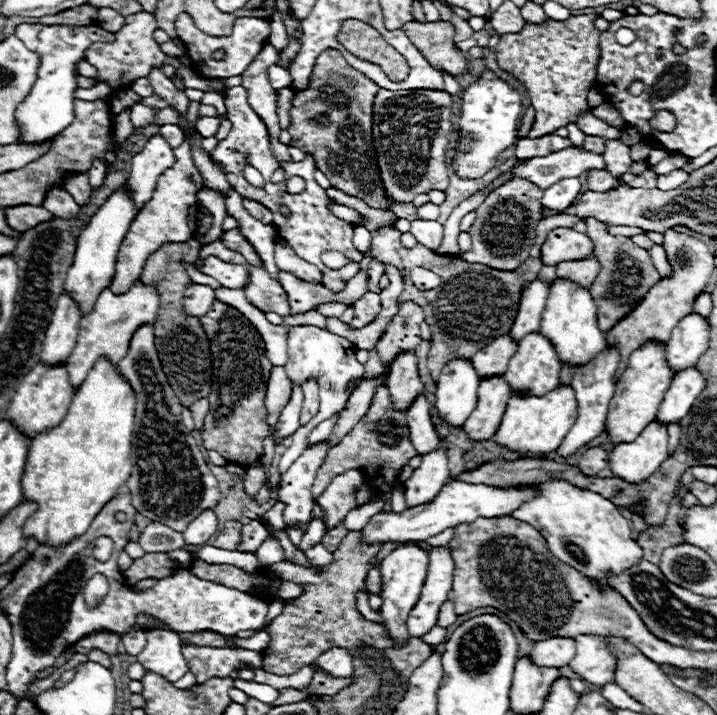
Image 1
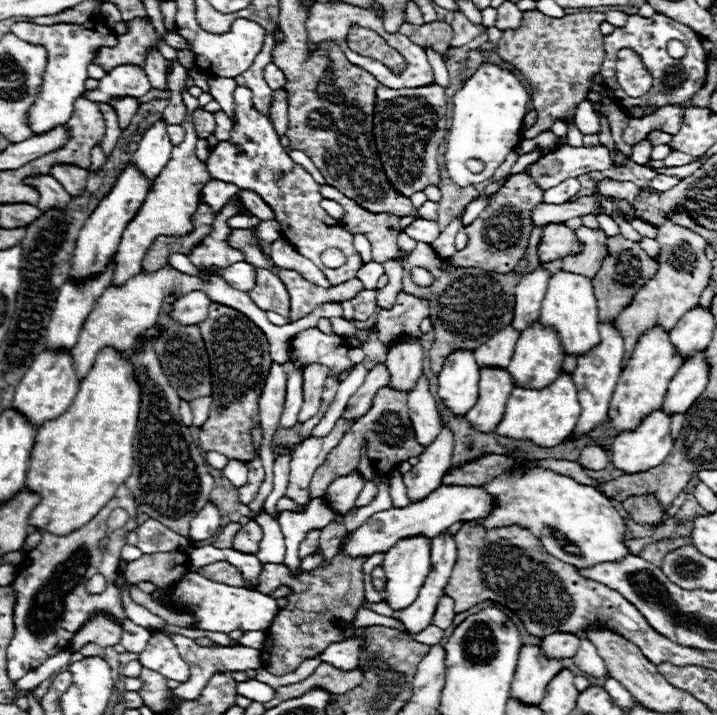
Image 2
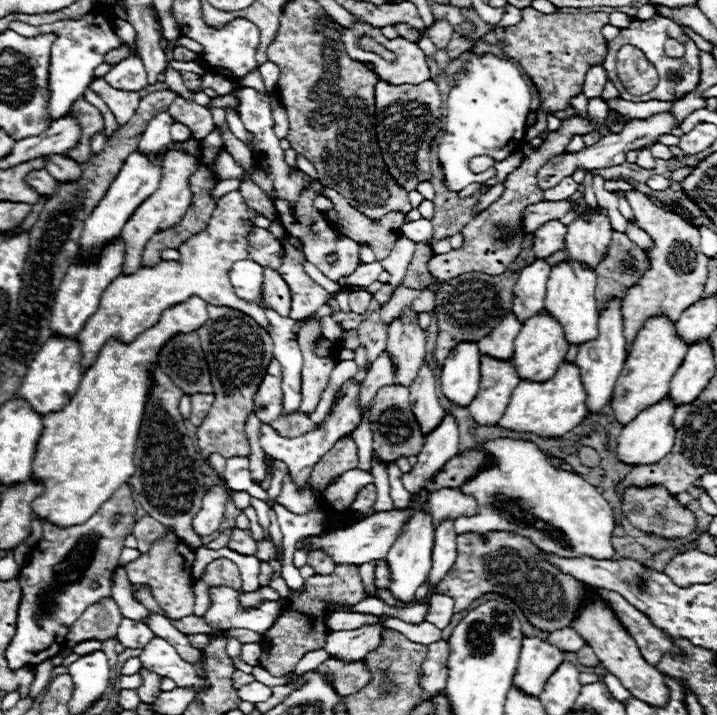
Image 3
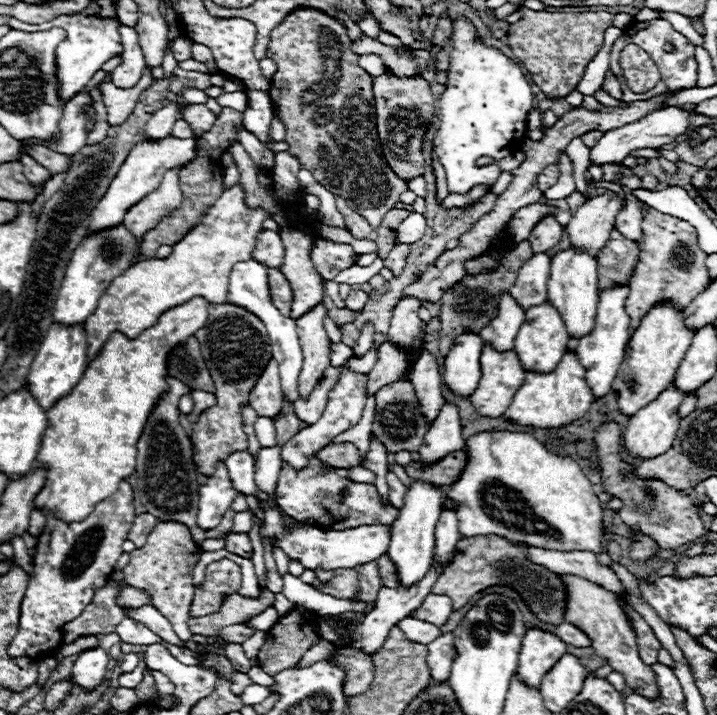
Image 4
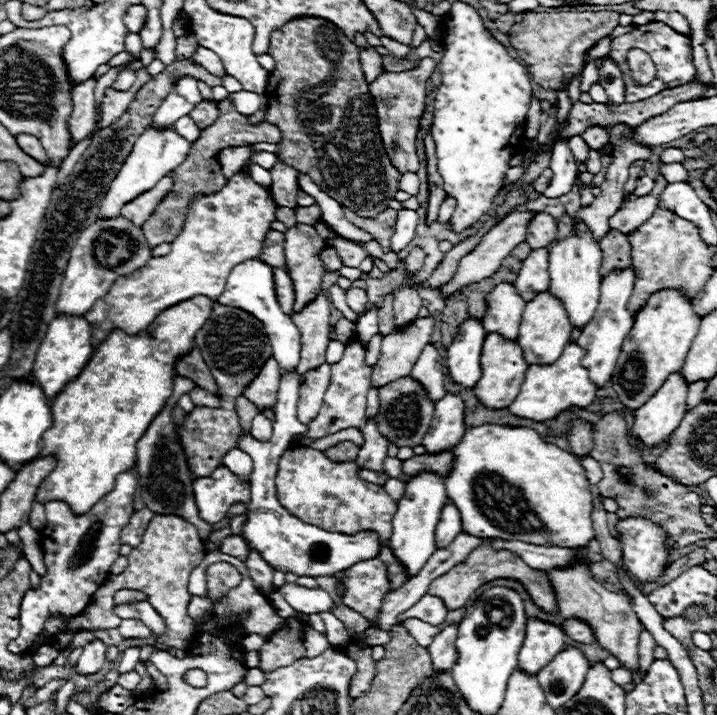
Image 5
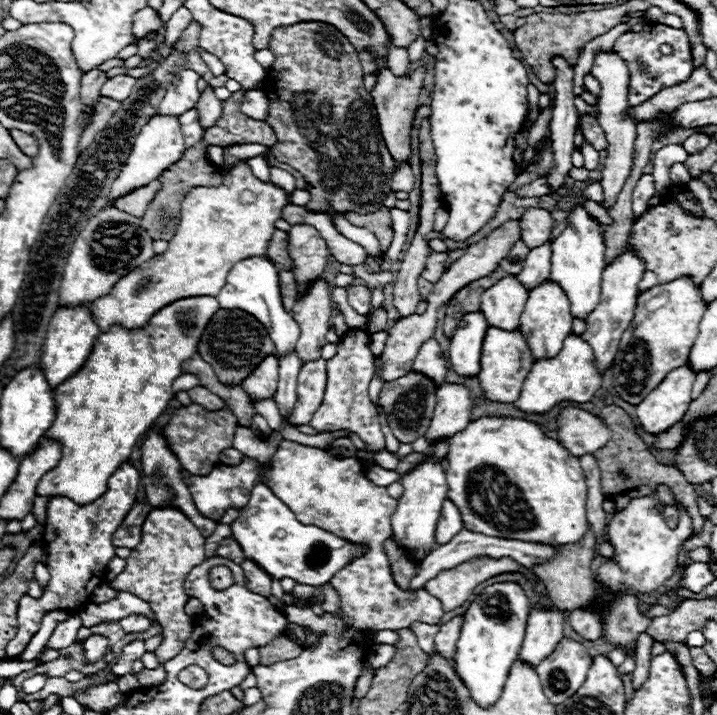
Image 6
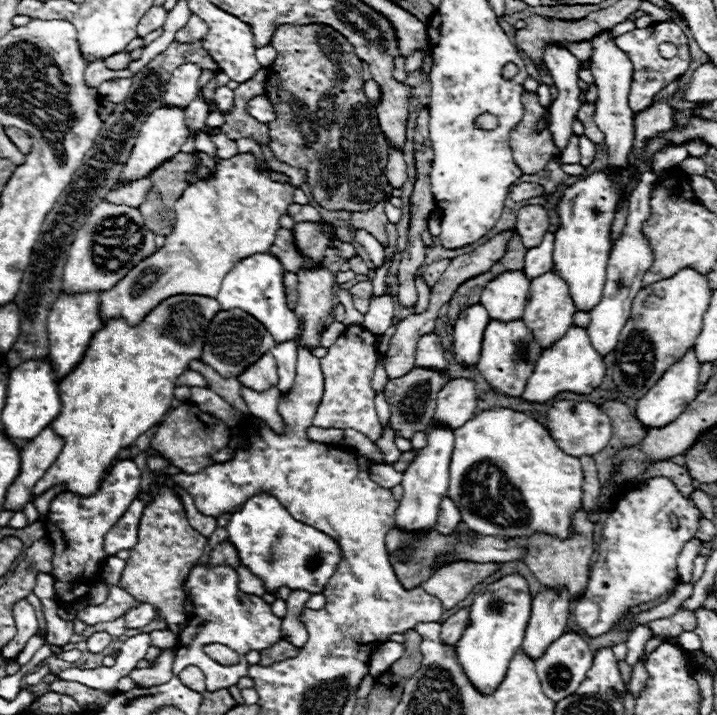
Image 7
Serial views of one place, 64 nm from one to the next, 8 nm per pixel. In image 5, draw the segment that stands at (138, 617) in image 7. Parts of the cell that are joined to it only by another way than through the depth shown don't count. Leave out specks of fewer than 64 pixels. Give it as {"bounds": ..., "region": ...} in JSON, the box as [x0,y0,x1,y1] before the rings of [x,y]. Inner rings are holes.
{"bounds":[118,618,152,638],"region":[[[134,618],[122,620],[120,626],[118,626],[118,630],[120,630],[120,634],[122,634],[124,638],[146,638],[146,636],[152,634],[152,630],[150,630],[144,622],[134,620]]]}

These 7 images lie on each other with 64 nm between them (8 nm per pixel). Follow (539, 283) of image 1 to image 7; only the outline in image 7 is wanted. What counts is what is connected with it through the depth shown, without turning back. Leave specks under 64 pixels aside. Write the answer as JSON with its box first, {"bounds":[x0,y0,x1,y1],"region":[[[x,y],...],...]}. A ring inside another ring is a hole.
{"bounds":[524,232,554,280],"region":[[[546,232],[542,242],[526,252],[524,272],[528,274],[530,280],[552,268],[552,246],[554,246],[554,232]]]}

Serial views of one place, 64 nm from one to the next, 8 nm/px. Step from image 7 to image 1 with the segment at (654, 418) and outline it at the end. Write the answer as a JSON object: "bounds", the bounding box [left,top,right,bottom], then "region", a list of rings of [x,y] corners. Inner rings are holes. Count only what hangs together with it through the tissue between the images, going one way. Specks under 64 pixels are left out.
{"bounds":[610,420,668,482],"region":[[[654,420],[634,442],[620,442],[610,452],[610,470],[628,480],[640,482],[648,478],[668,456],[668,428]]]}

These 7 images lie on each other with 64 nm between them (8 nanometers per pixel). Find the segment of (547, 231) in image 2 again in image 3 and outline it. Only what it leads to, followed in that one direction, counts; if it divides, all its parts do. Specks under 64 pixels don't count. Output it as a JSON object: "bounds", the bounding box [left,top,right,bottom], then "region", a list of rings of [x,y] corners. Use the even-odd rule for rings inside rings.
{"bounds":[534,220,566,258],"region":[[[550,220],[534,232],[534,254],[546,258],[560,250],[566,242],[566,226],[558,220]]]}

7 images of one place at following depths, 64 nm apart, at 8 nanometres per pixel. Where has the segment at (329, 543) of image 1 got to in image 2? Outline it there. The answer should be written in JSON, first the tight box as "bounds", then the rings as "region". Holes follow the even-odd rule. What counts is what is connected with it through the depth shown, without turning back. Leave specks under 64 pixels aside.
{"bounds":[318,522,346,560],"region":[[[330,522],[326,528],[320,532],[320,546],[318,552],[324,554],[326,560],[332,560],[338,554],[338,542],[346,534],[346,528],[340,522]]]}

